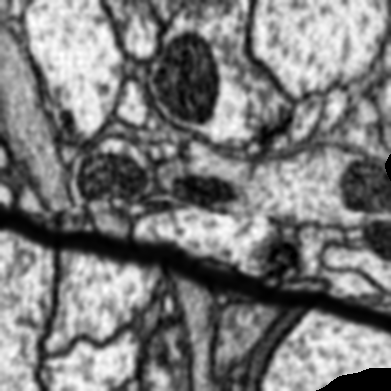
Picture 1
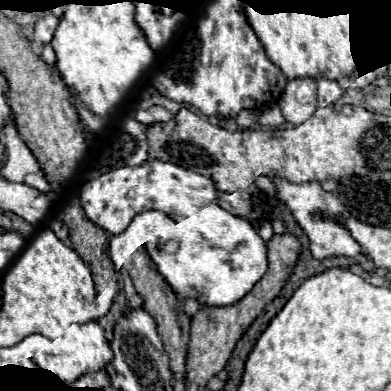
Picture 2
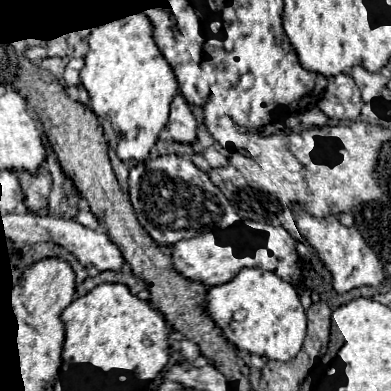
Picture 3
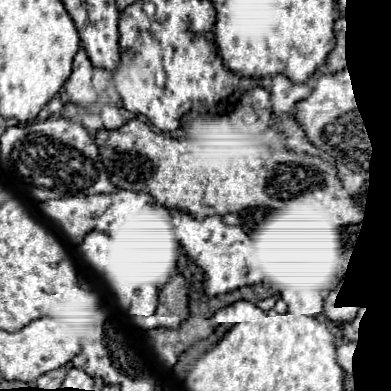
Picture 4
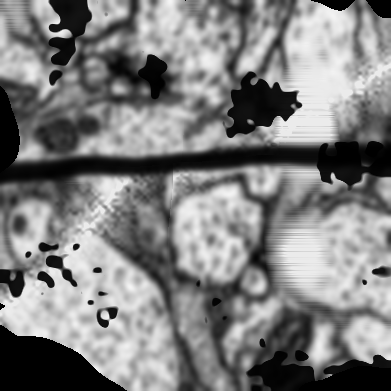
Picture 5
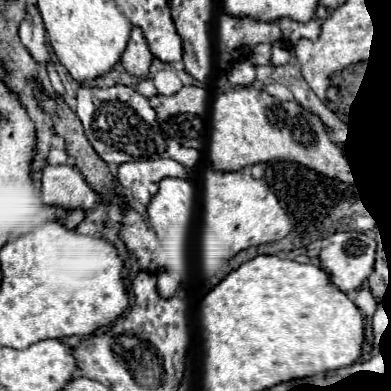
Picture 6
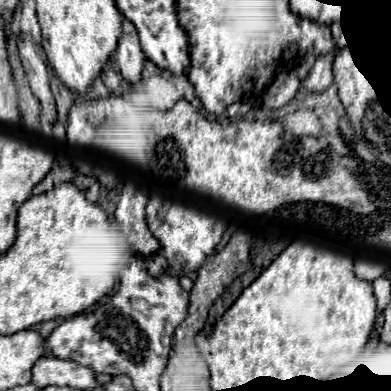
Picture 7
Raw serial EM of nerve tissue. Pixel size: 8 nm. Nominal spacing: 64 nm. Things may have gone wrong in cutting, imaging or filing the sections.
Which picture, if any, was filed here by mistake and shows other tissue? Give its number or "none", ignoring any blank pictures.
none

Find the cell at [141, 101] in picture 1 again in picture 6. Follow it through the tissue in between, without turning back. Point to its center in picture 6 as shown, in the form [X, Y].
[138, 59]

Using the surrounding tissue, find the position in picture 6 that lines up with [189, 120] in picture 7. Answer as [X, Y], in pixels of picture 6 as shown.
[196, 94]

